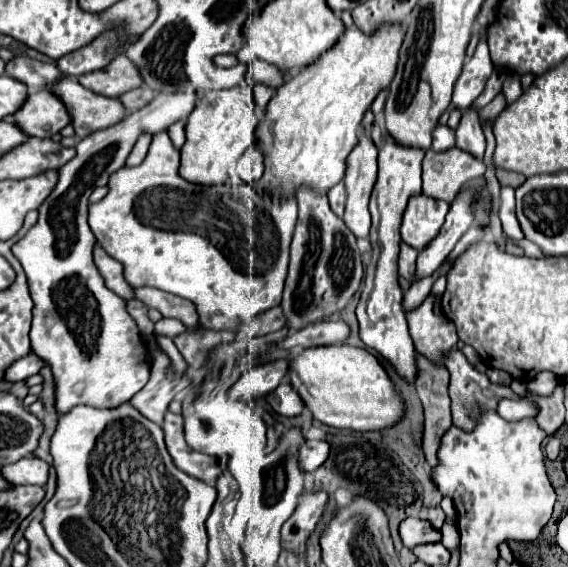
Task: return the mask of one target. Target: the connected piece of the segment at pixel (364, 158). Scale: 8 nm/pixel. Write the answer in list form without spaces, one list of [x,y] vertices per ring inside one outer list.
[[[360,129],[358,143],[346,159],[344,183],[348,191],[348,201],[346,201],[346,213],[342,217],[356,237],[368,237],[370,231],[368,201],[378,175],[376,157],[378,149],[374,141],[366,135],[364,129]]]

